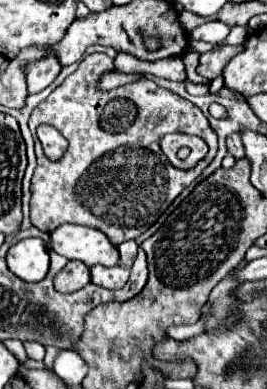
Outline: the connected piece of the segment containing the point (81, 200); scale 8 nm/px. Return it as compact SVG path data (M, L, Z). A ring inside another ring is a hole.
M89 54L81 60L77 70L31 112L31 132L35 132L39 124L51 124L69 142L67 152L53 162L45 156L41 142L35 142L37 168L31 180L31 224L43 232L53 232L67 222L91 226L103 230L103 234L119 246L125 240L141 236L183 188L203 172L217 154L217 134L197 106L159 88L151 80L143 78L101 92L97 80L105 68L113 68L111 65L114 65L113 59L106 54ZM169 132L205 138L209 146L207 156L189 170L169 166L159 148L161 138ZM169 168L173 174L169 174Z

